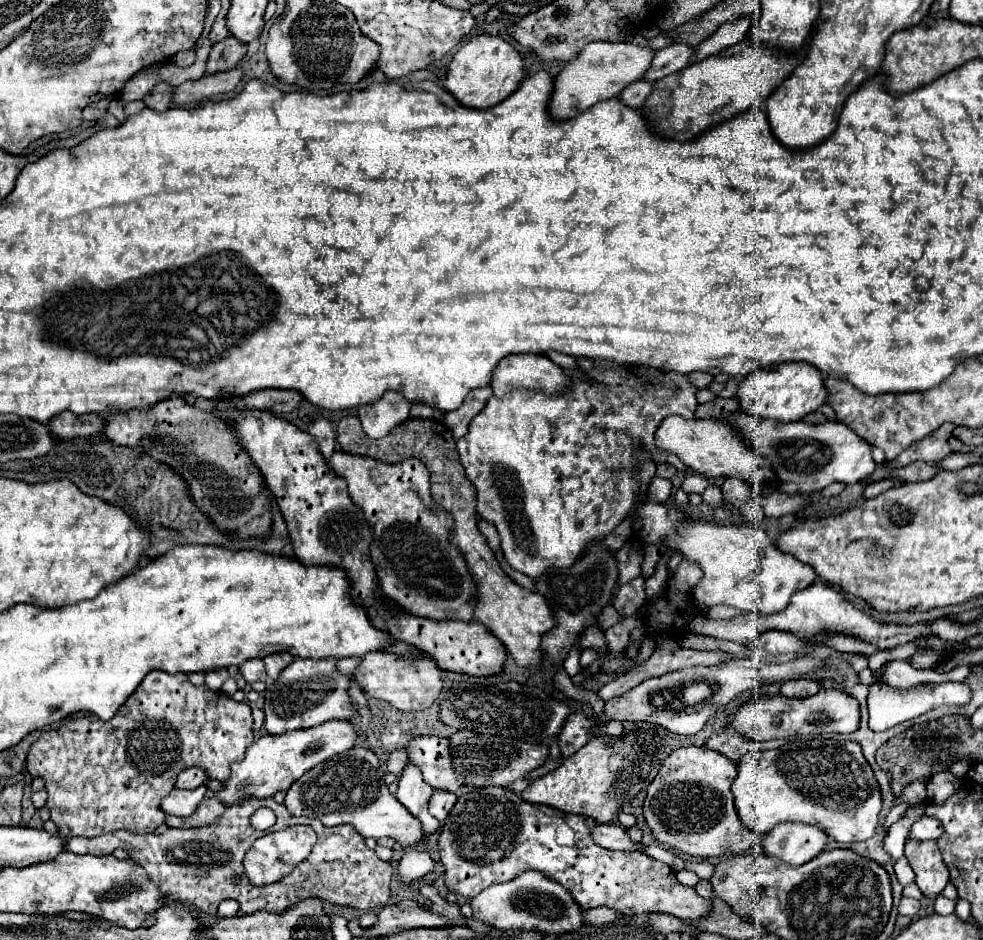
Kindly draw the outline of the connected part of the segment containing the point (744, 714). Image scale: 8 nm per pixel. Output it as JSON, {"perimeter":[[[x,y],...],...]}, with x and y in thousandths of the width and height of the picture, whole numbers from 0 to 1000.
{"perimeter":[[[835,733],[827,741],[803,744],[799,739],[772,741],[744,761],[744,771],[758,784],[768,788],[799,786],[805,782],[831,782],[831,780],[868,780],[874,773],[874,748],[854,733]]]}

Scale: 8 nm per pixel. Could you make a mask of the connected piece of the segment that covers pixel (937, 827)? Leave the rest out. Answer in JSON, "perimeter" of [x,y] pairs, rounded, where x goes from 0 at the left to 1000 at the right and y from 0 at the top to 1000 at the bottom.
{"perimeter":[[[937,869],[935,873],[931,873],[927,878],[927,890],[935,893],[935,895],[953,893],[957,886],[959,886],[959,878],[949,869]]]}

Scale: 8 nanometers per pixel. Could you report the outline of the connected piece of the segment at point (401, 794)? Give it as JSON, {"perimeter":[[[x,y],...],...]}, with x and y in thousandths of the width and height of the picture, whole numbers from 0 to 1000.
{"perimeter":[[[414,812],[408,827],[406,827],[406,839],[404,839],[404,850],[414,863],[424,869],[430,876],[432,886],[443,886],[447,882],[445,871],[436,865],[436,850],[438,850],[440,837],[436,837],[430,831],[428,818],[420,816],[420,812]]]}

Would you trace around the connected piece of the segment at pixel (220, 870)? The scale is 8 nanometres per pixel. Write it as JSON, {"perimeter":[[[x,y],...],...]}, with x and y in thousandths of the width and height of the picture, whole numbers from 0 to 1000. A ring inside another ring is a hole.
{"perimeter":[[[253,850],[245,856],[231,859],[229,865],[215,878],[196,880],[196,882],[170,882],[164,888],[139,888],[135,884],[115,884],[111,888],[84,893],[70,890],[66,895],[66,905],[76,910],[111,910],[117,903],[127,903],[133,914],[141,916],[152,929],[154,937],[164,944],[172,959],[184,959],[200,965],[209,973],[217,973],[227,956],[239,956],[245,965],[245,971],[259,971],[263,967],[276,971],[290,971],[294,965],[300,965],[308,956],[325,954],[339,963],[359,965],[365,969],[386,969],[396,961],[396,939],[400,933],[400,920],[388,916],[379,903],[371,899],[367,886],[357,878],[331,880],[325,871],[300,869],[292,863],[290,856],[280,854],[278,850]],[[263,859],[274,859],[282,867],[282,876],[276,884],[290,882],[294,878],[316,878],[322,884],[322,897],[314,912],[306,916],[290,935],[282,939],[259,944],[253,939],[253,933],[247,924],[247,912],[253,901],[268,888],[255,880],[255,867]]]}

